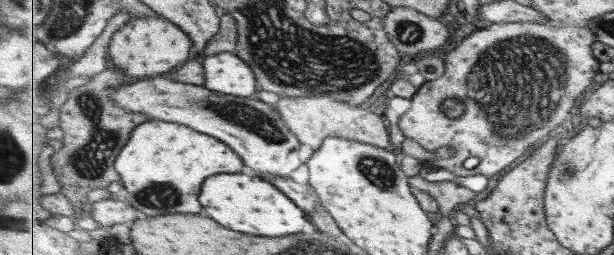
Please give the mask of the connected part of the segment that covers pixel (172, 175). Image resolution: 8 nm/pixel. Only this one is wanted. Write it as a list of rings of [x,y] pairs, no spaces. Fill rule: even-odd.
[[[150,120],[138,126],[126,144],[126,148],[115,160],[116,170],[120,173],[123,184],[125,198],[130,206],[136,208],[141,217],[164,216],[168,214],[178,214],[178,212],[188,212],[188,214],[198,214],[202,210],[202,204],[198,200],[202,192],[202,184],[206,178],[214,174],[224,174],[224,172],[242,172],[245,160],[224,143],[218,137],[196,132],[194,128],[186,128],[184,124],[166,122],[163,120]]]

